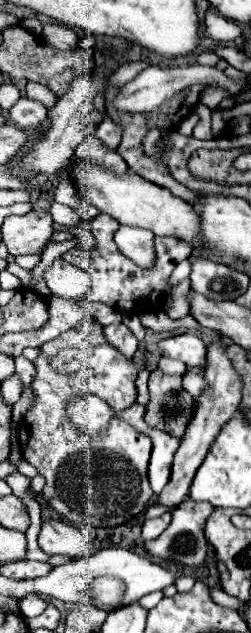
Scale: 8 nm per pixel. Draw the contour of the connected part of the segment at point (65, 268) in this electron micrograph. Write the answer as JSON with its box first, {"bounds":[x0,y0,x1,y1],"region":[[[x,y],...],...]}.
{"bounds":[44,259,90,301],"region":[[[56,259],[44,273],[46,285],[52,295],[78,301],[90,291],[90,277],[82,269],[66,263],[64,259]]]}

